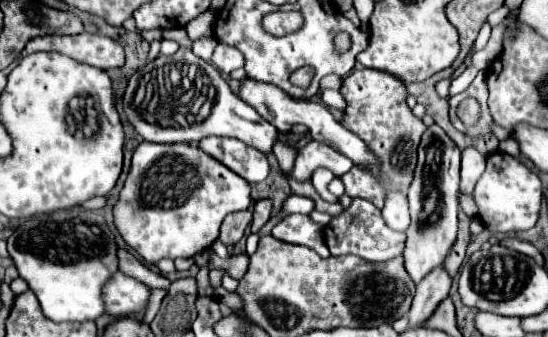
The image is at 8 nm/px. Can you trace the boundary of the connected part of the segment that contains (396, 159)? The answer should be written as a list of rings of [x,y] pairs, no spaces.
[[[353,71],[349,77],[343,79],[341,95],[347,103],[341,125],[361,137],[379,159],[379,177],[365,167],[353,165],[353,169],[341,177],[345,193],[349,197],[363,197],[371,201],[377,209],[381,209],[389,191],[405,193],[409,189],[417,165],[417,145],[427,127],[407,107],[407,89],[403,87],[403,83],[399,83],[399,79],[391,79],[391,75],[383,75],[381,71]]]

